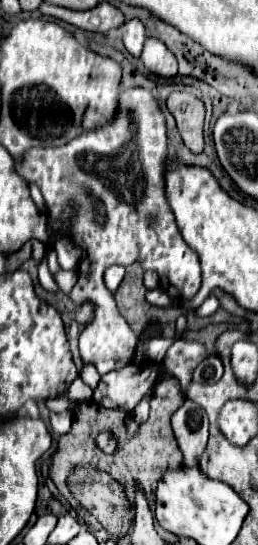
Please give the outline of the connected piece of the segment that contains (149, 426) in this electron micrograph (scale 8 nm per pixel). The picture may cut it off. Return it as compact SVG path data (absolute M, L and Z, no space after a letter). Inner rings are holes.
M165 399L165 411L161 411L161 407L157 409L153 407L153 413L155 411L157 413L141 425L137 425L133 417L121 409L105 409L93 401L83 401L77 407L71 431L59 439L59 451L55 453L51 467L49 467L49 475L53 483L57 485L57 489L61 491L61 495L69 497L69 489L65 481L69 473L73 471L73 467L77 467L79 463L91 463L97 469L111 473L117 481L139 481L139 485L147 491L147 499L151 499L151 489L157 487L157 481L163 475L163 471L183 467L183 455L177 447L177 441L171 429L171 415L181 407L183 401L185 399ZM101 431L109 431L115 435L117 449L113 455L105 455L97 447L95 439Z

